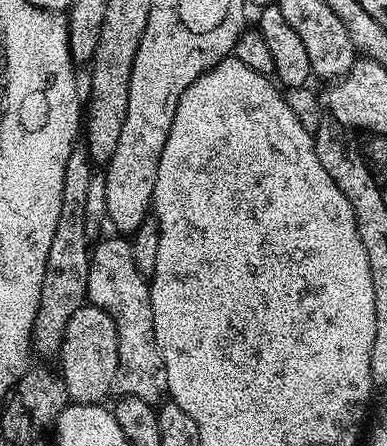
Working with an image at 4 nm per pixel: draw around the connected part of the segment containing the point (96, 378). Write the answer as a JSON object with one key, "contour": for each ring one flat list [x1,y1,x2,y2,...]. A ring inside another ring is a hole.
{"contour":[[85,305,77,309,66,324,66,333,58,356,58,374,66,385,72,403,103,404,116,386,118,363,117,326,102,309]]}

